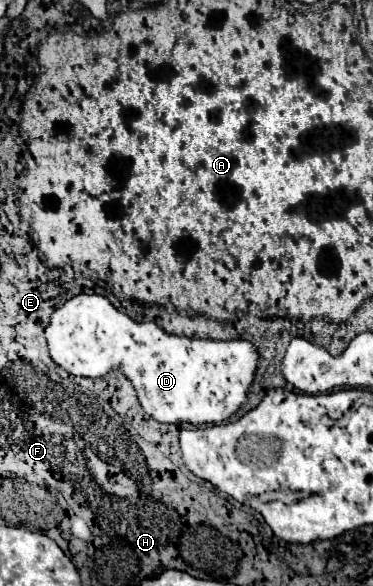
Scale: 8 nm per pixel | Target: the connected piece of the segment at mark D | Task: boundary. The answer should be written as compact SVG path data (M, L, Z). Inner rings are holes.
M77 295L69 299L63 307L53 311L43 335L51 359L69 375L99 379L119 365L135 387L141 407L159 423L219 425L227 421L247 403L259 363L259 351L251 341L185 339L169 335L155 323L137 323L125 317L125 313L119 313L109 299L101 295Z

